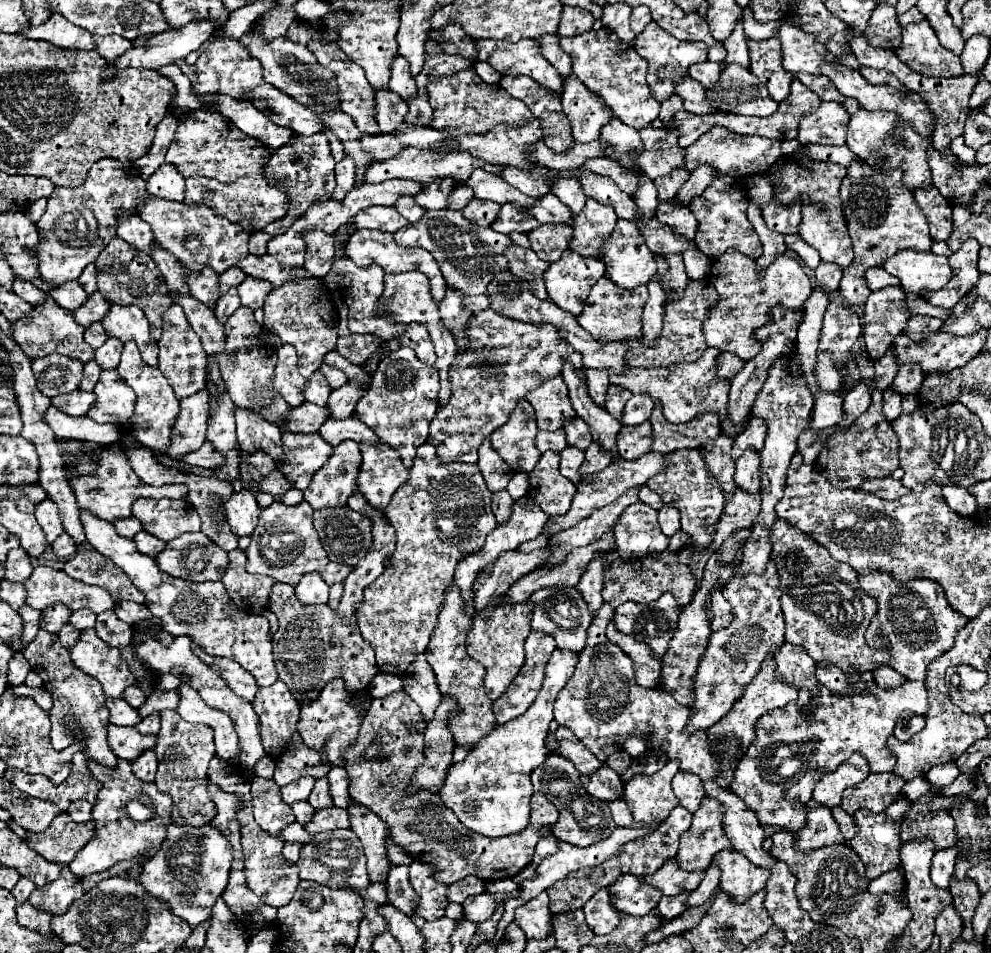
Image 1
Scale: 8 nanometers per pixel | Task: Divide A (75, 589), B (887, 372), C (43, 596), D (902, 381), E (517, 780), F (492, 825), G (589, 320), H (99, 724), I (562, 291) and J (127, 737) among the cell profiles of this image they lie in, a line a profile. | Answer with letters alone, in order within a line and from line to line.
A C
B
D
E F
G
H
I
J

